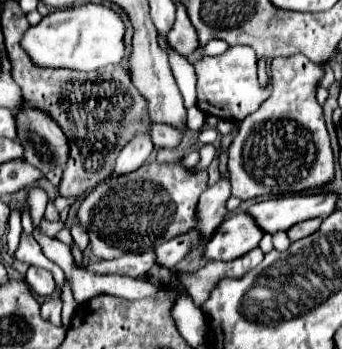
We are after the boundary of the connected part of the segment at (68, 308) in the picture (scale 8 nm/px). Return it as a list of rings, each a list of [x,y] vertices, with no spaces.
[[[66,280],[62,288],[61,298],[63,300],[61,313],[62,325],[68,328],[71,324],[71,319],[75,314],[75,310],[77,310],[77,306],[79,306],[79,304],[75,301],[71,286]]]

